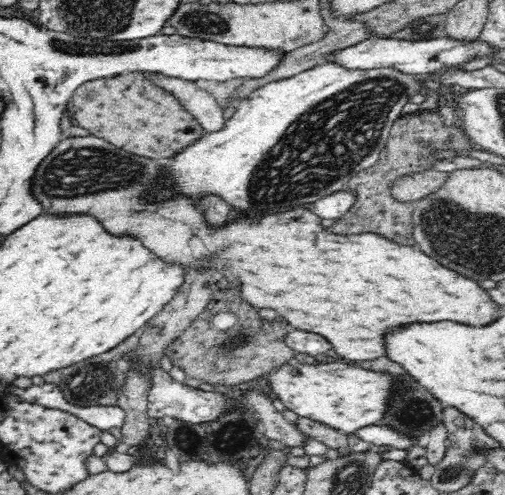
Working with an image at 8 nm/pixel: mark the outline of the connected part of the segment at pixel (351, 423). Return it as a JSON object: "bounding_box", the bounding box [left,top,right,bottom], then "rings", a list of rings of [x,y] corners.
{"bounding_box":[269,360,393,436],"rings":[[[336,360],[330,364],[281,364],[269,373],[269,386],[271,392],[275,394],[287,410],[293,410],[297,416],[303,419],[310,419],[316,423],[325,424],[335,431],[341,431],[348,436],[356,436],[361,428],[375,425],[383,419],[385,408],[387,408],[387,398],[393,390],[393,378],[385,374],[375,374],[369,372],[361,366],[355,366],[353,362]]]}

